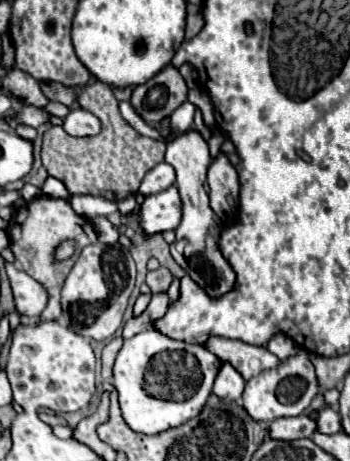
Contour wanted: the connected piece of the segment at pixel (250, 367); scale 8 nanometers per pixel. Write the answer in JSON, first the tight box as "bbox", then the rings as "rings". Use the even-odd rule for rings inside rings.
{"bbox":[203,335,279,381],"rings":[[[211,335],[207,343],[203,343],[207,351],[219,357],[223,363],[231,363],[243,377],[249,381],[251,377],[259,375],[265,369],[271,369],[279,363],[279,357],[275,357],[267,347],[263,345],[247,345],[243,341],[233,341],[233,339],[223,339],[217,335]]]}

